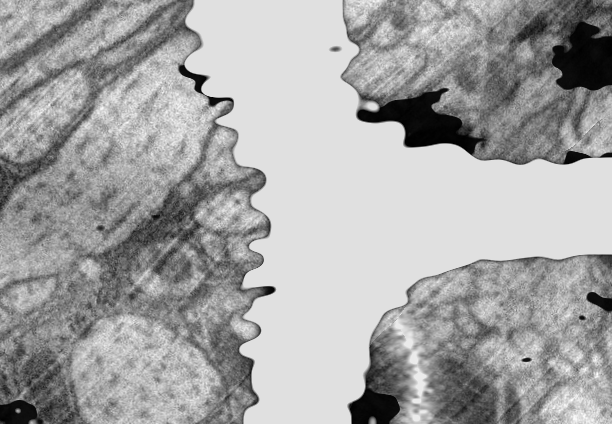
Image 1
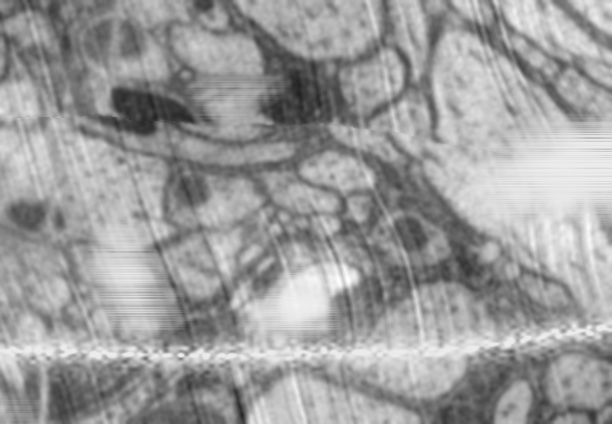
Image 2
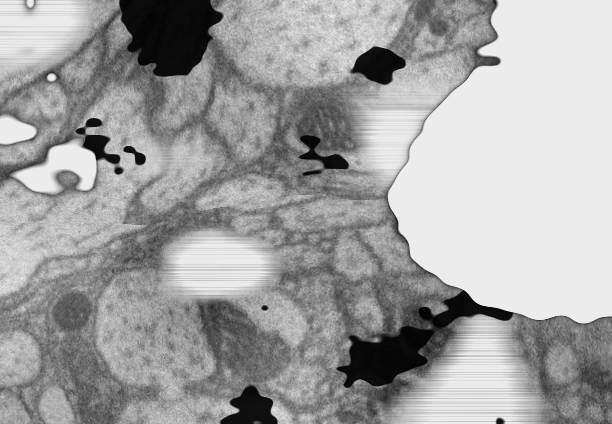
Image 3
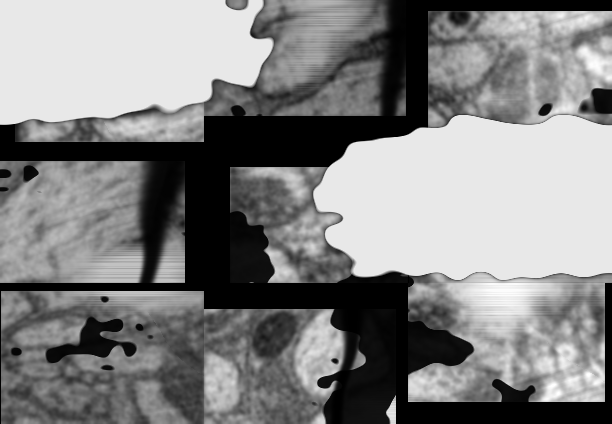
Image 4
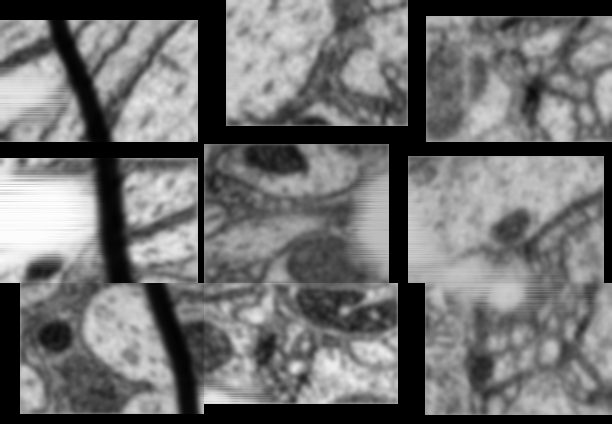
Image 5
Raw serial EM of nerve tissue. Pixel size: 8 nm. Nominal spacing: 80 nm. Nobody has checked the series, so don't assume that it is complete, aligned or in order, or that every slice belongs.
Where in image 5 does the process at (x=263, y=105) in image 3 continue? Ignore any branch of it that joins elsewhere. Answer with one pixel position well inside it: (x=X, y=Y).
(x=152, y=197)

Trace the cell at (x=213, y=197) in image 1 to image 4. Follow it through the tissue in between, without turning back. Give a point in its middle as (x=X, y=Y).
(x=60, y=332)

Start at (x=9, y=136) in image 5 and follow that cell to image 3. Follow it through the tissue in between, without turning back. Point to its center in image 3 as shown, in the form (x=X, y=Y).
(x=77, y=74)

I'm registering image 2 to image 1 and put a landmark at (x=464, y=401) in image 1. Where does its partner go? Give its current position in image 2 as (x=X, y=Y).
(x=78, y=395)

